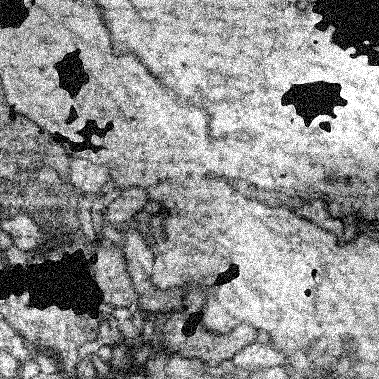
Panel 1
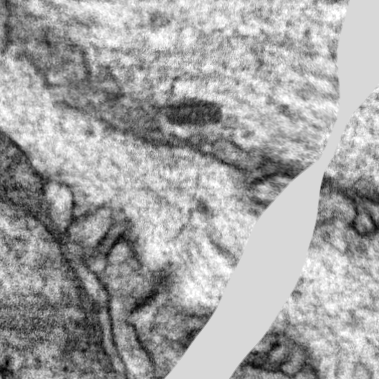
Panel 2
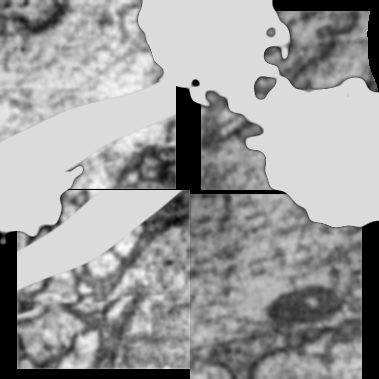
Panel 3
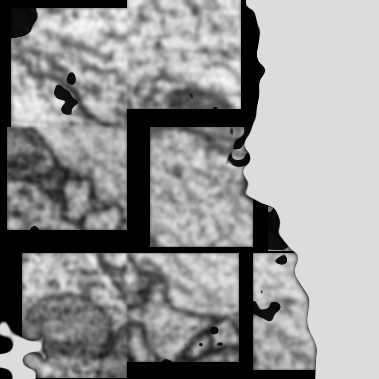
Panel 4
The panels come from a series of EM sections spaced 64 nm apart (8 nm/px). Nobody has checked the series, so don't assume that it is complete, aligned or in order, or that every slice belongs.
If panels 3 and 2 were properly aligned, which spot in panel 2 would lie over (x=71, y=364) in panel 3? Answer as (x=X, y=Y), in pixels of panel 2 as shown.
(x=137, y=357)

